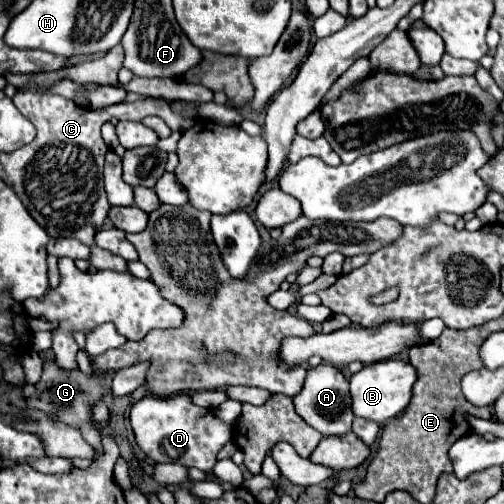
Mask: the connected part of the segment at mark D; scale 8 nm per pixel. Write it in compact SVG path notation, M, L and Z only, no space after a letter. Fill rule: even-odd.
M188 394L154 398L144 396L130 410L130 424L138 448L154 462L178 462L186 468L194 466L212 472L218 450L232 438L232 428L216 418L214 410L194 406ZM222 438L222 442L218 440Z

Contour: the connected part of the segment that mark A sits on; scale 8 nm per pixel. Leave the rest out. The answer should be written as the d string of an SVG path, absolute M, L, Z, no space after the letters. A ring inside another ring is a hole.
M322 362L320 366L308 368L304 386L294 396L294 408L296 408L296 412L300 412L304 422L310 424L312 428L320 430L322 436L342 436L348 430L352 430L354 414L352 414L352 398L350 398L350 390L348 390L348 380L332 364Z

